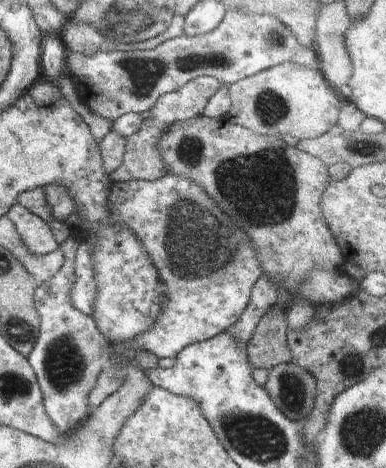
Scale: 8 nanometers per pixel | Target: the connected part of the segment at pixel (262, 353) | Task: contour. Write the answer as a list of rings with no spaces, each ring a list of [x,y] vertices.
[[[276,305],[261,316],[245,346],[254,368],[268,371],[276,365],[291,362],[293,358],[287,343],[287,328],[285,311],[281,311]]]

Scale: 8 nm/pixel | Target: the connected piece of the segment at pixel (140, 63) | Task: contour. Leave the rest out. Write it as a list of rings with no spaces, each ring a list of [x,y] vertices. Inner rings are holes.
[[[228,9],[222,22],[212,32],[201,35],[180,35],[159,44],[153,49],[130,51],[97,52],[92,56],[82,53],[67,52],[67,70],[65,74],[73,80],[80,98],[91,111],[114,122],[126,113],[148,112],[157,103],[158,97],[182,88],[187,82],[198,77],[214,77],[224,85],[231,85],[250,75],[272,68],[282,62],[298,62],[299,65],[319,69],[318,54],[302,46],[294,33],[275,16],[247,13],[242,9]]]

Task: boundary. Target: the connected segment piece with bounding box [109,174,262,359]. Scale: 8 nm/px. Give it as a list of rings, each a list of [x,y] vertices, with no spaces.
[[[166,174],[158,177],[153,181],[128,181],[128,182],[115,182],[111,184],[111,190],[109,192],[109,211],[111,216],[117,221],[119,225],[130,229],[134,236],[141,242],[144,250],[148,254],[149,261],[157,272],[158,278],[163,282],[163,296],[161,311],[159,312],[158,318],[144,331],[138,333],[135,337],[130,340],[124,341],[123,343],[112,344],[115,349],[115,354],[118,357],[135,357],[135,352],[141,349],[142,351],[148,351],[151,355],[160,358],[177,358],[178,353],[188,345],[205,341],[215,337],[217,334],[228,331],[233,325],[235,325],[244,312],[244,309],[248,306],[249,298],[251,295],[252,287],[254,283],[262,276],[261,264],[255,255],[253,244],[250,244],[250,238],[238,230],[234,226],[234,222],[204,194],[204,190],[199,184],[189,181],[188,179],[177,177],[176,175]]]

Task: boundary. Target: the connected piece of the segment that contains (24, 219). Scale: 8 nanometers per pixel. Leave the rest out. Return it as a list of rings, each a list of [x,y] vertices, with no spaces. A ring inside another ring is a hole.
[[[14,203],[5,214],[16,227],[23,243],[37,255],[45,255],[59,248],[47,222],[28,212],[20,203]]]

